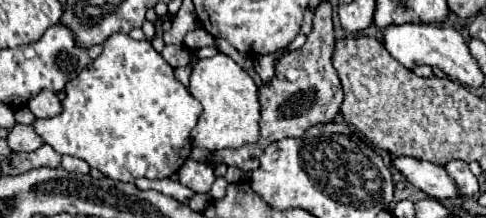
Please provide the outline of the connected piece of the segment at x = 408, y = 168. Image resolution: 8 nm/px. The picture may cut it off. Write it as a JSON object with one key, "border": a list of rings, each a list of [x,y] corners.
{"border":[[[393,157],[391,159],[393,167],[405,175],[409,183],[419,187],[423,193],[437,197],[437,199],[447,199],[447,197],[459,197],[457,185],[451,181],[447,171],[443,167],[437,167],[435,163],[429,163],[425,159],[417,157]]]}

